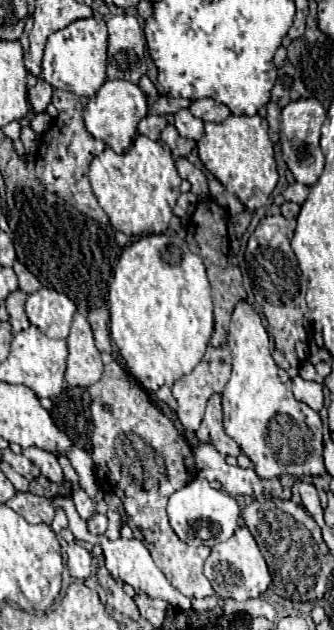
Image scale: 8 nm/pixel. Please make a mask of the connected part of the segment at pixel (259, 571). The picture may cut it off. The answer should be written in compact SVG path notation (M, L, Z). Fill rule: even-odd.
M240 526L230 540L216 544L212 548L212 552L204 564L204 576L210 580L210 584L218 596L232 598L232 600L258 598L268 590L268 586L272 582L266 560L246 526Z

